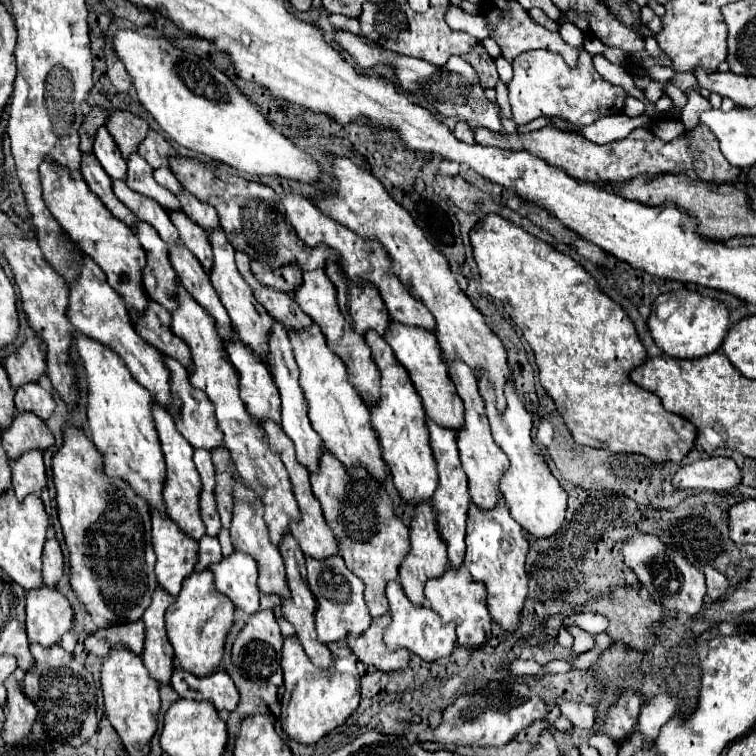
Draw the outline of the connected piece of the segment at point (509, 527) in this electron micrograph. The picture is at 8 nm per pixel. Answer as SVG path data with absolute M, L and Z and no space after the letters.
M500 501L496 509L482 511L474 503L470 503L468 511L468 531L466 531L466 559L464 565L468 567L470 575L476 581L482 581L488 591L488 609L494 619L504 631L514 633L520 625L520 613L526 601L526 571L524 561L528 553L528 541L522 535L522 527L510 517L508 505Z

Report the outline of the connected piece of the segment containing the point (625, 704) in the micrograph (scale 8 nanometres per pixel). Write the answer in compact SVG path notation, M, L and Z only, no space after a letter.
M626 693L622 695L608 711L606 717L606 733L614 739L620 741L622 737L630 735L636 725L636 717L640 713L640 695L636 693Z

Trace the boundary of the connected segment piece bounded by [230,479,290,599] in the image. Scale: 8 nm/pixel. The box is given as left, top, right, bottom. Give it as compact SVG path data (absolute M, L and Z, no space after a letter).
M240 479L234 485L234 501L236 501L236 505L234 505L234 515L232 515L232 525L230 525L234 549L242 551L242 553L248 553L258 563L258 573L260 573L258 587L260 587L260 593L264 593L264 595L276 595L280 599L288 599L290 591L288 591L286 575L284 575L284 561L282 561L280 551L270 543L268 527L266 527L266 523L262 519L264 517L264 505L262 505L262 501Z

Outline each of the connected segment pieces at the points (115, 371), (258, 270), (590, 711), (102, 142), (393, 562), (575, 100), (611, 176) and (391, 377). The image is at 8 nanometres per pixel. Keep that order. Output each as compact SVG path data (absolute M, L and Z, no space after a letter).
M84 335L76 337L76 343L88 381L88 427L92 431L92 441L96 449L104 453L104 473L108 473L108 477L118 477L122 481L128 481L128 485L132 485L136 495L148 501L150 511L156 509L158 513L166 513L164 499L160 497L160 489L164 485L164 455L160 453L160 441L156 437L156 427L152 425L152 405L154 405L152 395L148 393L148 389L138 385L138 381L134 381L130 371L124 367L124 361L116 357L116 353L104 349L104 345Z
M250 261L250 269L262 285L276 289L276 291L284 291L288 295L292 295L292 289L296 289L296 285L300 285L300 281L302 281L302 271L294 263L288 267L280 267L280 269L272 271L262 261Z
M560 699L560 711L562 715L566 715L574 727L580 727L580 729L594 729L596 727L596 711L594 707L586 705L586 703L572 703L572 701L564 701Z
M102 127L96 135L94 155L112 179L126 181L126 161L122 159L120 149L116 149L116 143L112 141L112 135L106 131L106 127Z
M326 451L320 457L320 469L310 477L310 483L314 495L322 503L326 523L334 531L346 567L366 585L364 599L370 615L374 619L382 617L388 611L384 587L388 581L398 579L398 567L410 549L408 527L394 515L392 501L378 481L364 469L352 469L352 473L346 471L344 465Z
M586 49L580 51L576 67L568 67L566 61L552 51L526 51L512 61L514 77L508 83L508 99L512 119L516 125L526 125L542 115L564 119L572 125L592 125L596 119L606 115L622 113L628 93L602 79Z
M554 125L542 127L532 133L494 133L490 129L472 129L474 141L478 145L490 145L490 147L500 147L500 149L510 149L510 151L528 151L548 165L564 169L570 177L574 179L584 179L590 183L620 183L620 181L630 181L632 177L644 173L644 175L662 175L662 173L684 173L688 177L696 177L694 167L692 167L692 155L686 147L686 139L678 137L670 143L660 141L656 135L652 135L648 129L634 129L628 137L620 141L612 141L606 145L596 145L588 141L582 135L562 131Z
M374 331L366 333L366 343L372 349L372 359L376 367L380 369L380 401L370 409L372 425L378 431L380 445L382 445L382 457L386 465L390 467L394 487L398 489L400 497L408 505L420 505L428 501L438 485L438 473L436 473L436 461L430 449L428 429L426 429L426 413L422 407L422 399L416 393L408 373L402 369L402 365L396 361L390 345Z

